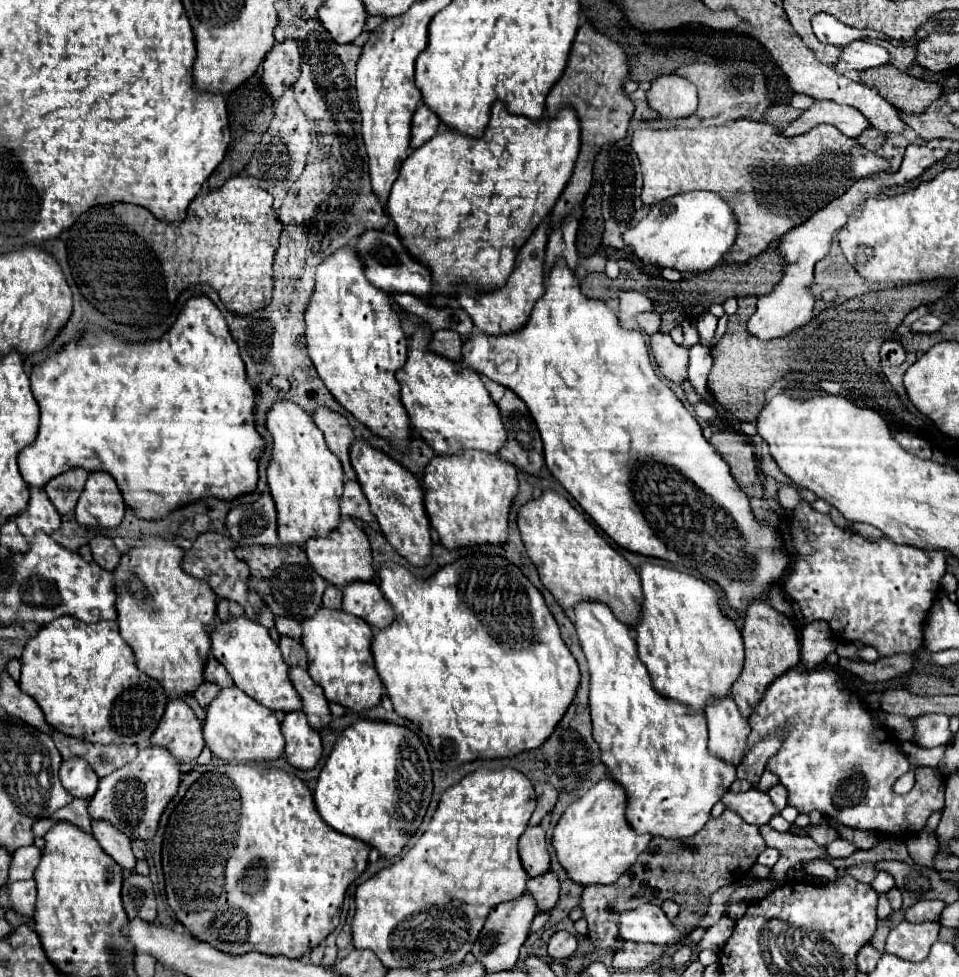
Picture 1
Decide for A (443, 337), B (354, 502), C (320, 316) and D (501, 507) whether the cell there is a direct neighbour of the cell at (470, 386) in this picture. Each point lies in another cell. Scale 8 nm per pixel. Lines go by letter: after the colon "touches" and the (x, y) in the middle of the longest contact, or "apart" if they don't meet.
A: touches (438, 353)
B: apart
C: touches (400, 386)
D: touches (467, 449)

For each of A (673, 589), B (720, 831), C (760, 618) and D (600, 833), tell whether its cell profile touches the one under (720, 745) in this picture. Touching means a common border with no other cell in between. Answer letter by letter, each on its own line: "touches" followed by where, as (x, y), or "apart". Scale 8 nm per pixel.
A: touches (714, 700)
B: apart
C: touches (738, 708)
D: apart

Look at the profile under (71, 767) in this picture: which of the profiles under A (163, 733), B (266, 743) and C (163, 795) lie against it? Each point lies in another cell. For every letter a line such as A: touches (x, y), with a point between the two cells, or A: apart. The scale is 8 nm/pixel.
A: apart
B: apart
C: touches (95, 791)

